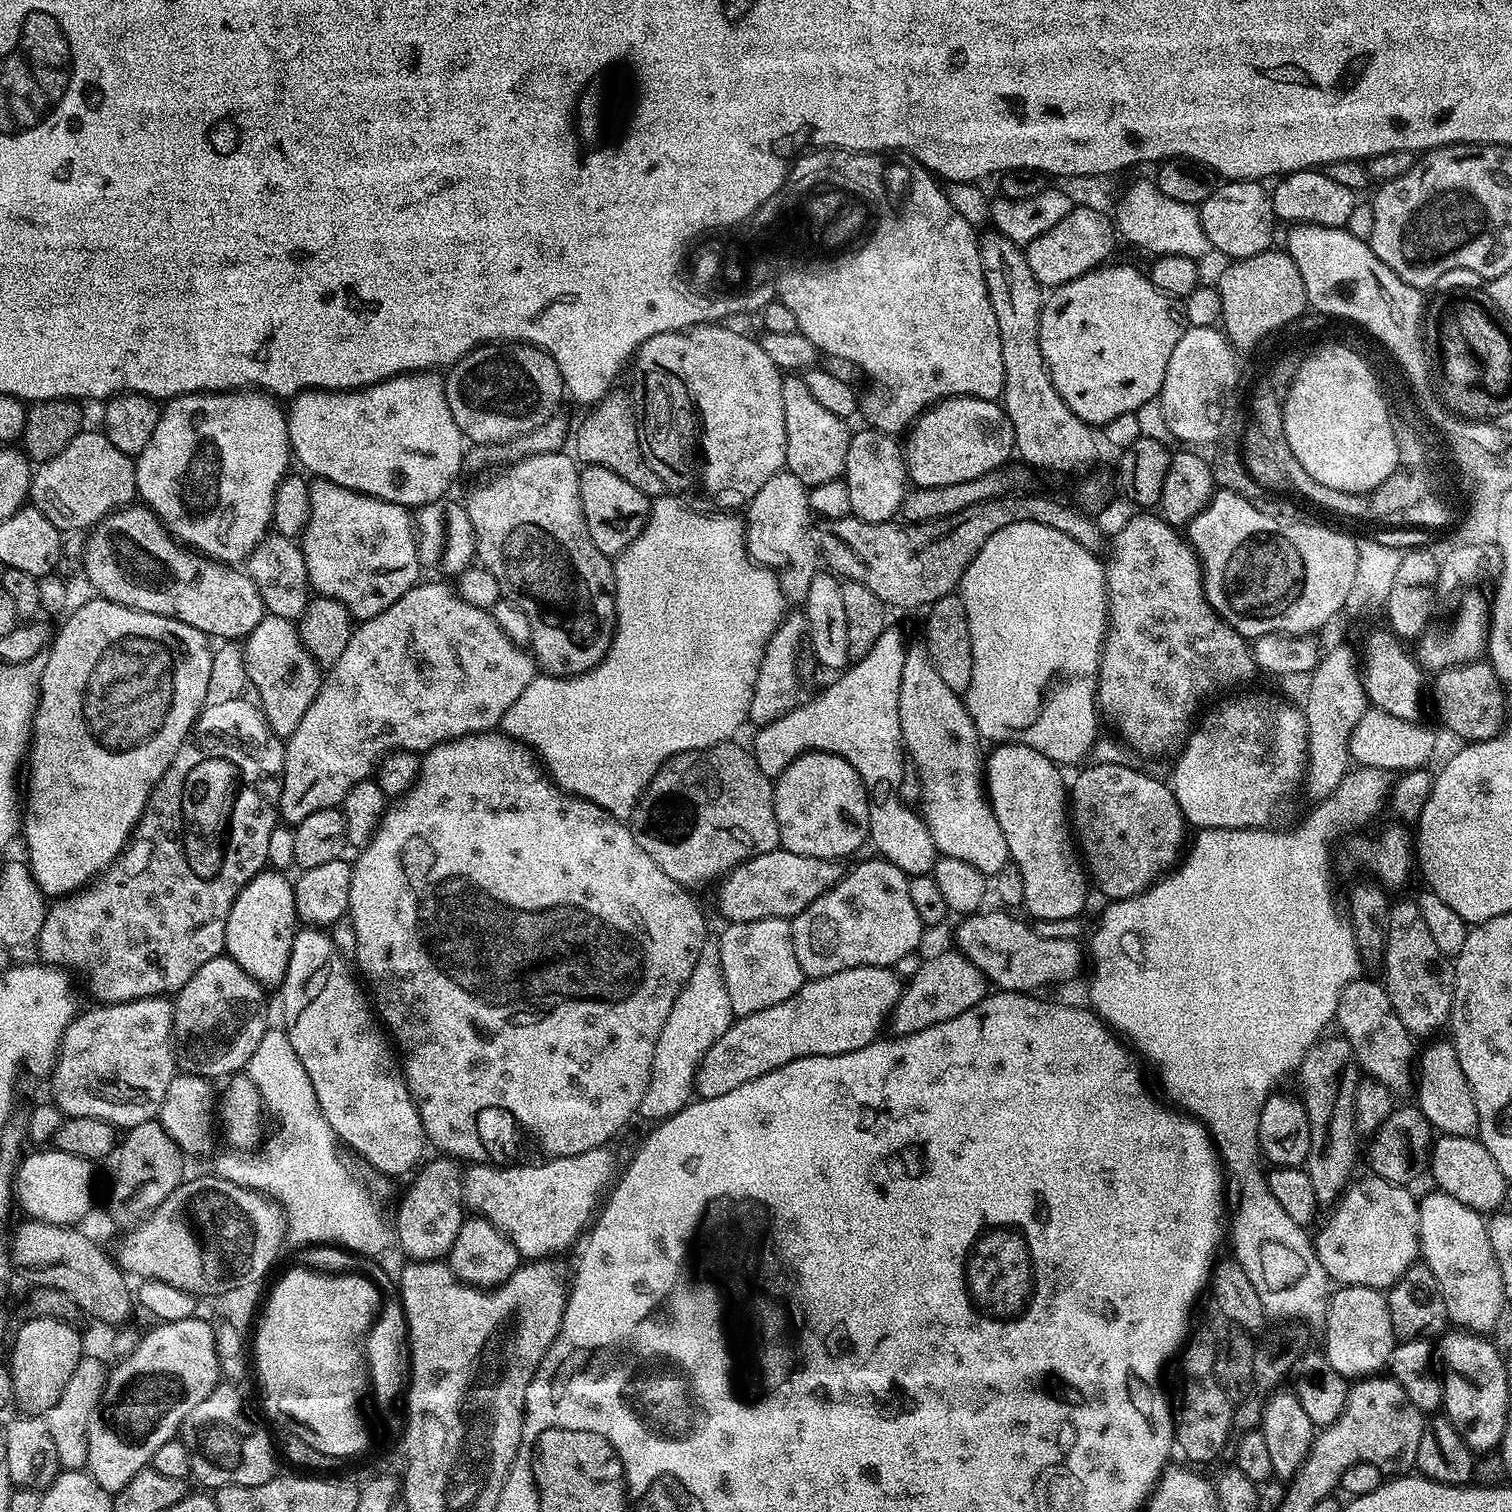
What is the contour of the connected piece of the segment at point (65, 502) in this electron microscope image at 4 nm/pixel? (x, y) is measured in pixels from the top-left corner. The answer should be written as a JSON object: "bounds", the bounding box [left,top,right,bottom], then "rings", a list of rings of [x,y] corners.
{"bounds":[30,430,137,533],"rings":[[[81,430],[60,454],[33,471],[30,485],[31,507],[65,533],[95,528],[111,512],[129,507],[137,496],[135,459],[122,454],[100,430]]]}

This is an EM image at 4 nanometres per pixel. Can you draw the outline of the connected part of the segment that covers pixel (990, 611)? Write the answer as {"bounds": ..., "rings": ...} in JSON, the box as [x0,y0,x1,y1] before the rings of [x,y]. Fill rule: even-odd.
{"bounds":[958,522,1109,766],"rings":[[[1018,522],[998,530],[982,546],[980,553],[973,558],[970,566],[960,579],[958,595],[966,606],[966,618],[970,626],[970,646],[974,654],[974,678],[966,693],[968,713],[974,726],[985,741],[996,744],[1025,744],[1038,754],[1046,754],[1057,766],[1076,764],[1083,756],[1087,757],[1098,739],[1096,732],[1096,712],[1098,713],[1098,685],[1100,683],[1100,660],[1104,654],[1104,643],[1109,631],[1108,616],[1108,577],[1101,557],[1090,554],[1074,538],[1061,534],[1059,530],[1050,530],[1038,522]]]}

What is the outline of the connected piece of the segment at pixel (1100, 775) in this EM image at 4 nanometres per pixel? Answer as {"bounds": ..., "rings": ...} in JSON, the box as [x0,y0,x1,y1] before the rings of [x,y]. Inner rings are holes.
{"bounds":[1070,763,1186,901],"rings":[[[1093,763],[1076,781],[1070,784],[1070,824],[1074,829],[1074,840],[1082,853],[1083,863],[1090,873],[1093,885],[1108,896],[1109,901],[1125,900],[1155,884],[1161,875],[1167,873],[1181,859],[1186,844],[1184,828],[1186,821],[1180,813],[1178,802],[1171,787],[1127,764]]]}

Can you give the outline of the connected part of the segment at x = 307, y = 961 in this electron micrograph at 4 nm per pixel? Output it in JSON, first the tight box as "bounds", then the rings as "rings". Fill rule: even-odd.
{"bounds":[279,926,426,1176],"rings":[[[316,926],[301,927],[294,938],[284,983],[279,989],[280,1000],[284,1003],[283,1023],[292,1024],[290,1032],[294,1037],[296,1053],[298,1058],[302,1058],[302,1066],[306,1066],[306,1074],[310,1074],[310,1086],[314,1086],[318,1106],[334,1130],[337,1141],[344,1146],[349,1144],[370,1167],[388,1176],[400,1176],[408,1171],[411,1173],[421,1163],[424,1144],[426,1148],[422,1118],[416,1109],[416,1101],[412,1099],[408,1082],[404,1079],[397,1053],[361,981],[348,973],[348,964],[349,961],[336,948],[327,931]]]}

